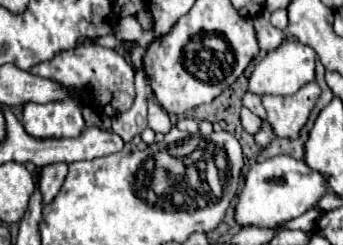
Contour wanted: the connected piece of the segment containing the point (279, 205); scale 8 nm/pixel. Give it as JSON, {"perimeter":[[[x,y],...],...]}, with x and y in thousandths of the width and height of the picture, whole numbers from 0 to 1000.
{"perimeter":[[[799,637],[781,653],[752,653],[729,678],[711,767],[694,792],[682,849],[682,890],[700,922],[752,931],[816,931],[840,898],[857,898],[921,841],[933,800],[950,784],[950,735],[933,702],[892,678],[886,653],[857,653],[851,637]]]}

